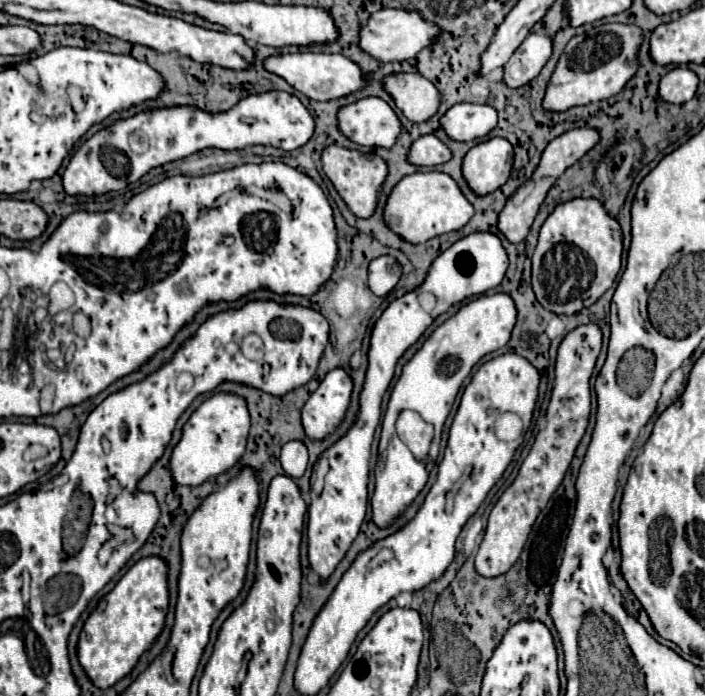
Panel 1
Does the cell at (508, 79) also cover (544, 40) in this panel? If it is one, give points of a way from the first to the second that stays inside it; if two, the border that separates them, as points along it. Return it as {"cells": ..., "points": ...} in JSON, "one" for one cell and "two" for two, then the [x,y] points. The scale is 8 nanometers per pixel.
{"cells":"one","points":[[513,82]]}

